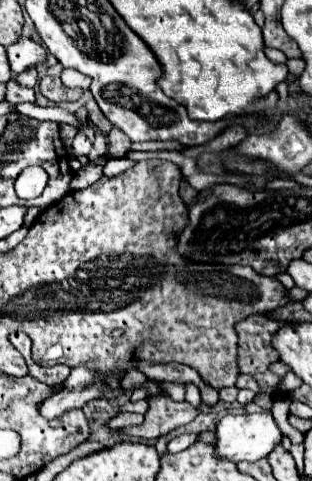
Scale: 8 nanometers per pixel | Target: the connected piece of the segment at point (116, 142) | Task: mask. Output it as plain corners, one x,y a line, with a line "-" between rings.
117,127
111,129
109,133
109,145
107,145
107,153
105,159
113,159
113,157
125,157
127,151
131,147
131,141
127,139
127,135
123,135

